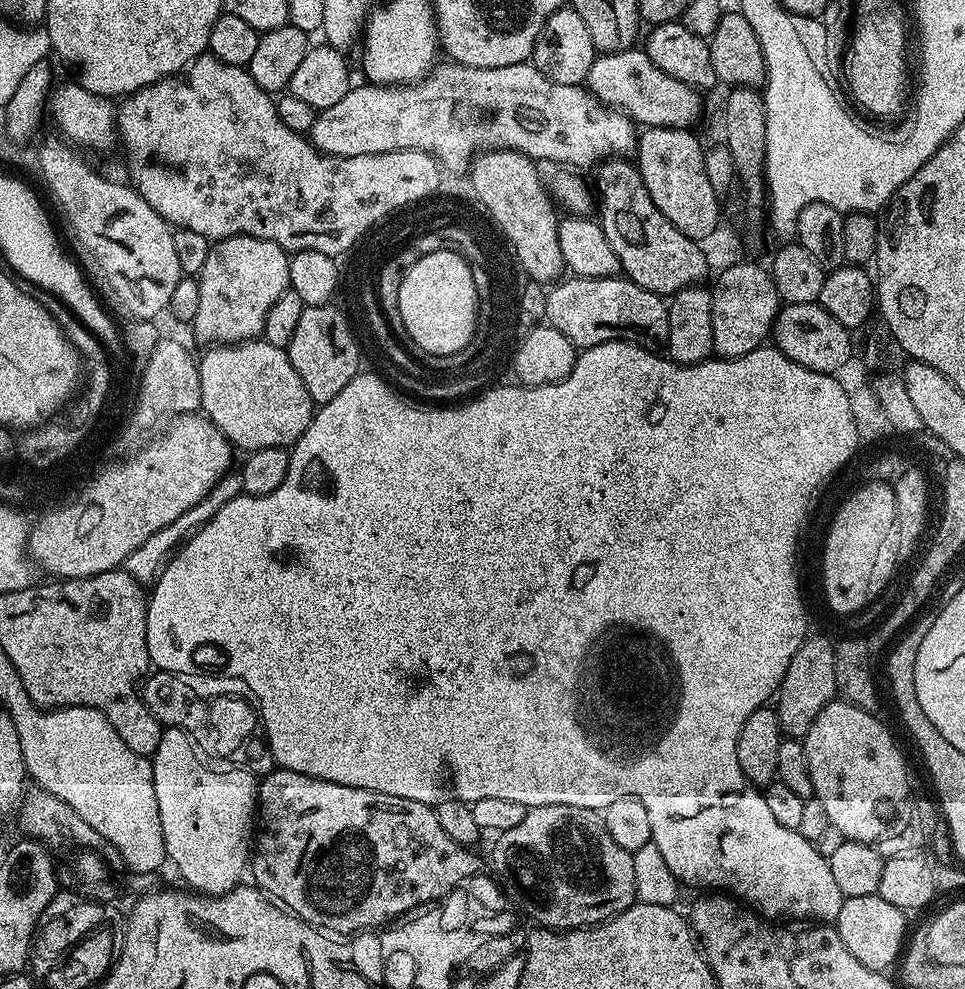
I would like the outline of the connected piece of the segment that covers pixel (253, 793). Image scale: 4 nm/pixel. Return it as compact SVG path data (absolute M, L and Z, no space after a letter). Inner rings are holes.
M165 727L161 731L156 751L152 753L150 759L152 762L152 773L154 774L154 796L158 798L158 818L162 822L162 838L166 842L166 854L170 864L173 864L180 871L181 878L192 887L189 889L195 890L208 898L224 896L243 881L240 879L246 876L250 868L250 853L254 848L254 821L258 816L258 776L255 776L252 772L247 772L244 768L224 768L221 772L216 768L207 768L203 764L205 761L202 759L201 753L198 751L192 737L182 728Z

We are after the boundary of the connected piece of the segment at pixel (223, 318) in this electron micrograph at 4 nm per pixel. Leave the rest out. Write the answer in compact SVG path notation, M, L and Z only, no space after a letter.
M231 236L225 240L217 240L212 245L210 250L210 258L206 258L206 266L202 266L202 270L199 274L201 296L199 298L198 314L193 318L190 325L191 331L196 331L196 336L200 340L205 340L205 345L219 346L221 344L238 344L245 340L257 339L263 333L266 326L266 314L270 314L270 306L274 306L274 302L278 302L278 298L283 292L289 291L288 282L288 264L289 253L285 252L282 246L278 246L274 242L269 240L263 240L262 238L254 238L253 236Z

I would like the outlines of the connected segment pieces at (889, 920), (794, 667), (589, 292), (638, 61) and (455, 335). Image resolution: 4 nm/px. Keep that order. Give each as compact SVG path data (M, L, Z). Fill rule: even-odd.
M863 896L862 898L847 897L834 922L834 927L842 938L844 948L875 972L884 972L892 963L899 961L902 949L906 944L906 932L904 934L905 909L886 902L881 896Z
M809 635L794 654L794 658L790 658L786 678L782 678L780 691L774 700L781 733L788 738L805 737L818 714L827 704L835 701L837 696L833 641L828 641L824 636Z
M619 275L602 278L572 276L567 279L561 279L549 287L552 289L547 289L543 319L566 334L577 349L583 350L611 340L628 340L631 344L641 344L643 348L653 350L667 345L668 306L665 297Z
M633 46L621 52L597 55L586 81L588 91L608 108L623 112L644 128L691 129L700 116L701 93L686 82L678 82L678 78L670 78L670 74L658 70L658 66L650 62L647 51L640 49L639 52L638 49Z
M453 250L426 254L401 278L401 290L398 291L398 306L402 322L408 331L408 340L416 343L424 352L432 356L452 356L469 347L476 328L477 295L471 266Z

